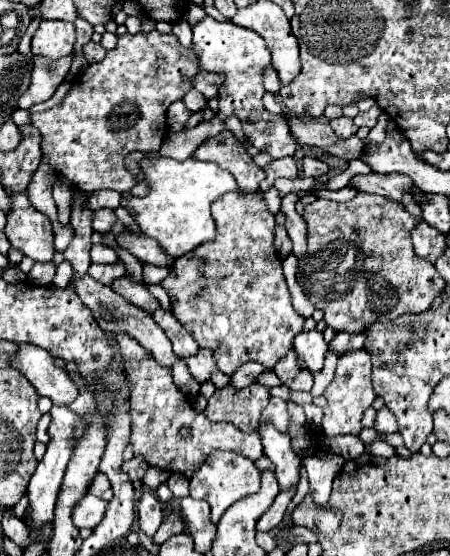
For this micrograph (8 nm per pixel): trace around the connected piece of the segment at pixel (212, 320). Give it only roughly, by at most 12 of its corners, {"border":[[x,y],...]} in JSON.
{"border":[[263,192],[161,286],[221,372],[273,370],[301,332]]}

